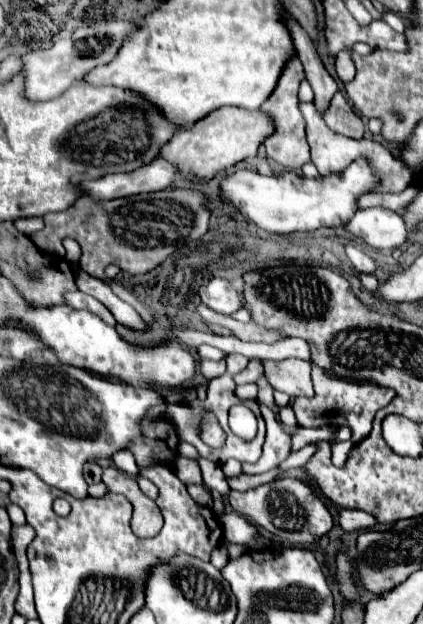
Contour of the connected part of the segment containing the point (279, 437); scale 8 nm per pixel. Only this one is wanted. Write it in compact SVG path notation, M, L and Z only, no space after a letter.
M262 405L262 417L266 421L266 443L264 443L264 453L258 463L254 465L244 465L244 473L266 473L270 469L276 469L290 453L292 453L292 441L290 435L284 433L278 417Z

